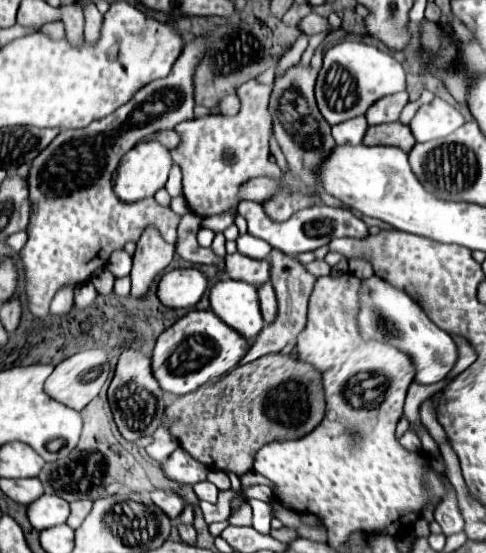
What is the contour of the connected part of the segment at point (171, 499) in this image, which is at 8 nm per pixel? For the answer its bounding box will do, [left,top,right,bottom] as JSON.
[151,490,185,520]

